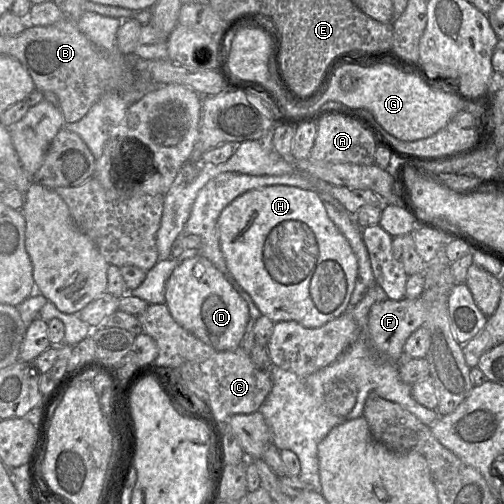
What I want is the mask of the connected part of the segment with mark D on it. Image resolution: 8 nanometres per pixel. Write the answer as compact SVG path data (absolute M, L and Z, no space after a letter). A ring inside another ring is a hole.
M200 254L183 259L173 270L165 285L165 304L181 327L218 351L239 348L250 320L246 301L225 276Z

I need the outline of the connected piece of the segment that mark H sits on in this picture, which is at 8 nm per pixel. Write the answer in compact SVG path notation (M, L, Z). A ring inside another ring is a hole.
M269 185L247 191L223 209L217 221L217 231L221 250L229 271L240 286L251 296L262 315L267 316L274 323L295 321L309 329L320 328L350 309L350 298L358 275L358 261L346 237L329 218L322 196L316 190L289 185Z

